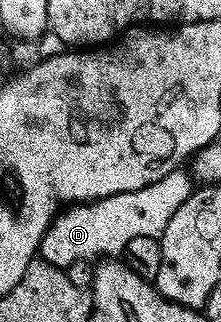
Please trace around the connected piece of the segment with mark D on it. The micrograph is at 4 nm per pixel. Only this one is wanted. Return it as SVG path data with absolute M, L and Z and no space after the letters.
M178 170L139 190L127 190L102 200L62 207L51 222L47 234L43 234L40 259L56 268L68 270L71 262L120 257L131 238L160 238L163 230L167 230L167 222L171 222L175 210L179 210L179 206L183 206L183 202L187 202L194 191L195 184L190 173Z

